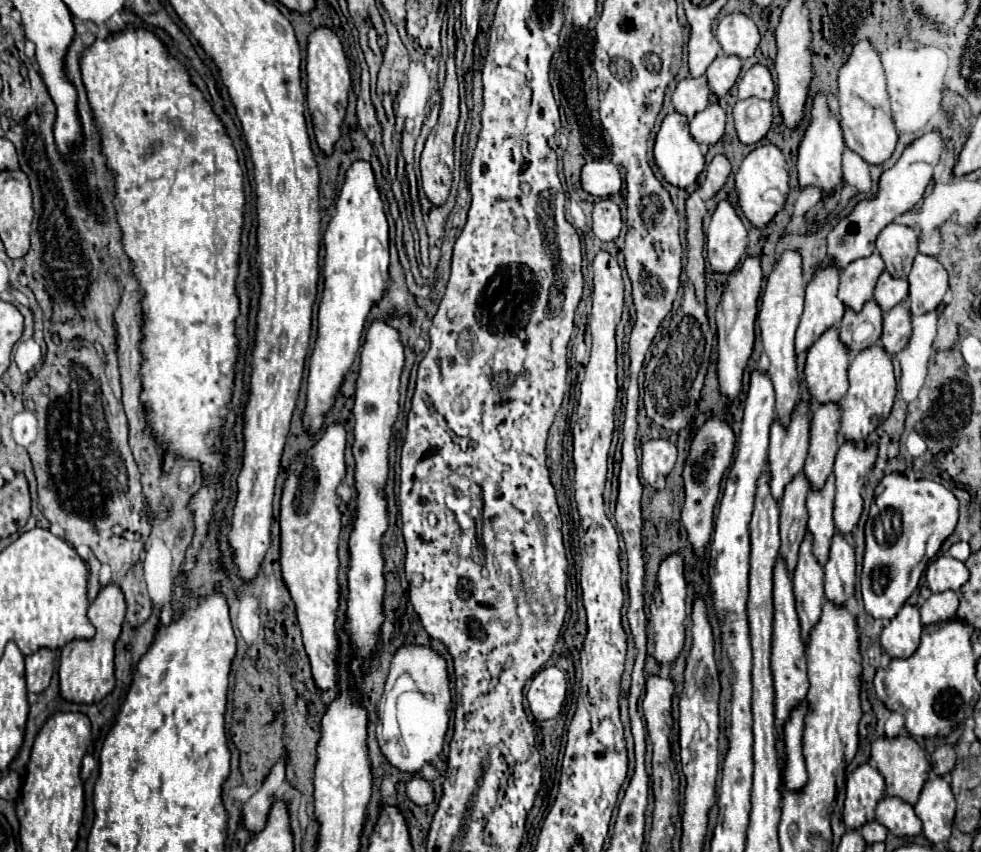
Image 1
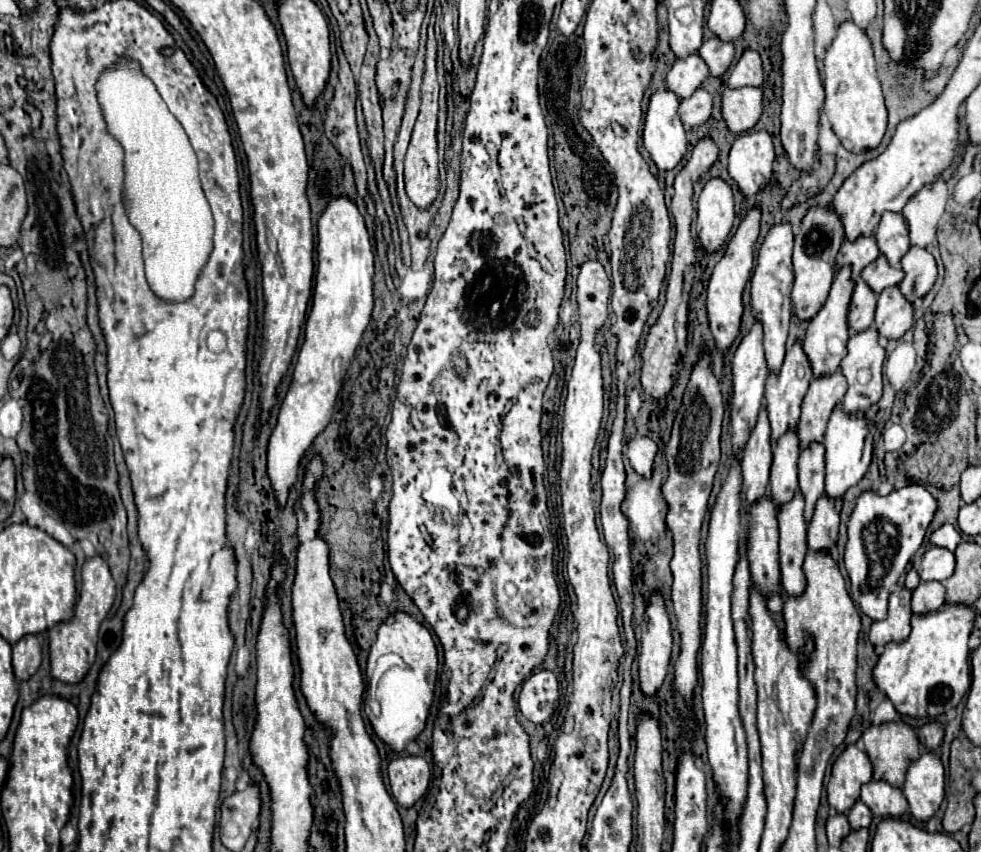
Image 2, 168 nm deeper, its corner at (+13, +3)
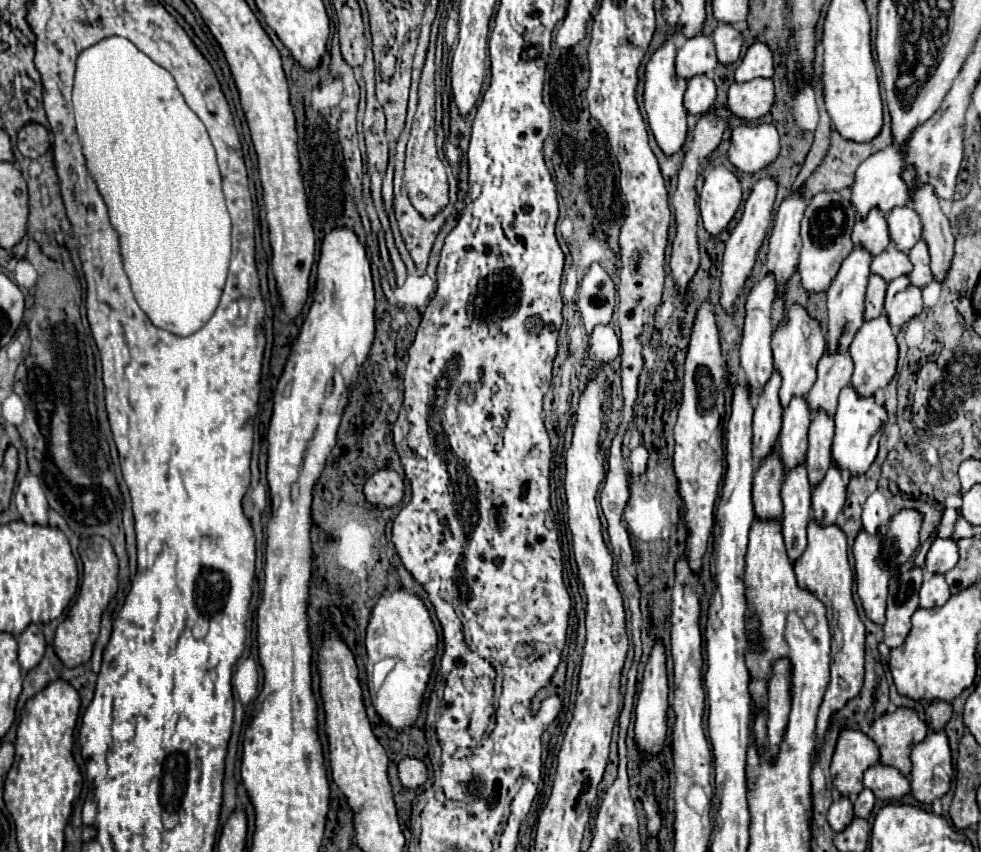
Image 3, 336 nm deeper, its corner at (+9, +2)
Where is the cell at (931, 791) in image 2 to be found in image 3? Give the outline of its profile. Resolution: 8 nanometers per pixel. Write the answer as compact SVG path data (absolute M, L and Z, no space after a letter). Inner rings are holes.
M929 730L923 742L915 744L911 770L911 794L921 804L931 804L935 798L941 798L953 776L951 750L943 730Z

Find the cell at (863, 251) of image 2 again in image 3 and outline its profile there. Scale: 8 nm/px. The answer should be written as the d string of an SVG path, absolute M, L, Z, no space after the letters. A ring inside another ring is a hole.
M873 208L867 214L867 218L857 220L851 238L855 246L867 248L873 256L881 254L889 244L889 228L885 220L885 212L879 208Z

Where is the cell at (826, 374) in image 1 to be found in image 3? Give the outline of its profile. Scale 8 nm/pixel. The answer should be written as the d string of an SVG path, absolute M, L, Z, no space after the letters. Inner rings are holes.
M855 246L853 252L843 260L837 276L831 280L831 286L827 290L827 312L829 312L829 330L827 330L827 350L847 350L857 330L863 326L863 300L865 300L865 288L869 280L869 266L871 266L871 254L865 248Z

